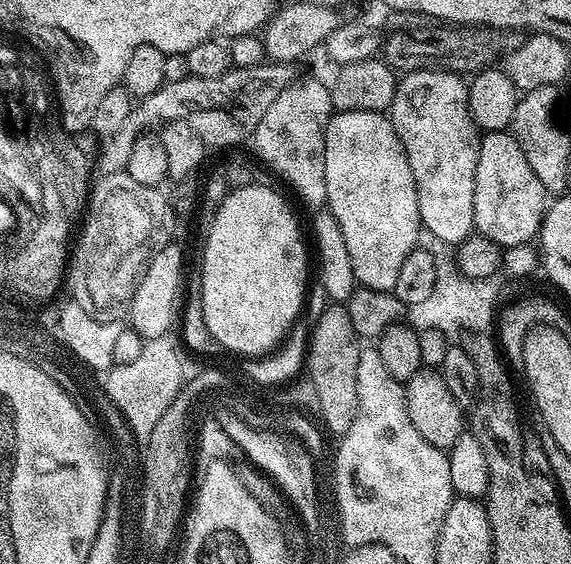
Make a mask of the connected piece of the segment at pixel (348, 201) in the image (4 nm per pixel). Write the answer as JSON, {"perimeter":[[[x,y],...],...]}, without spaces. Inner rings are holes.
{"perimeter":[[[334,111],[327,122],[327,130],[325,131],[325,169],[327,170],[327,198],[325,199],[327,211],[335,218],[335,222],[339,222],[339,230],[343,230],[347,251],[351,253],[351,270],[355,274],[358,285],[380,292],[392,292],[395,278],[399,278],[399,269],[403,267],[403,262],[407,262],[407,258],[412,254],[416,246],[416,238],[419,237],[422,228],[419,198],[415,190],[415,174],[411,174],[411,162],[403,150],[403,142],[395,130],[392,119],[385,112]]]}

